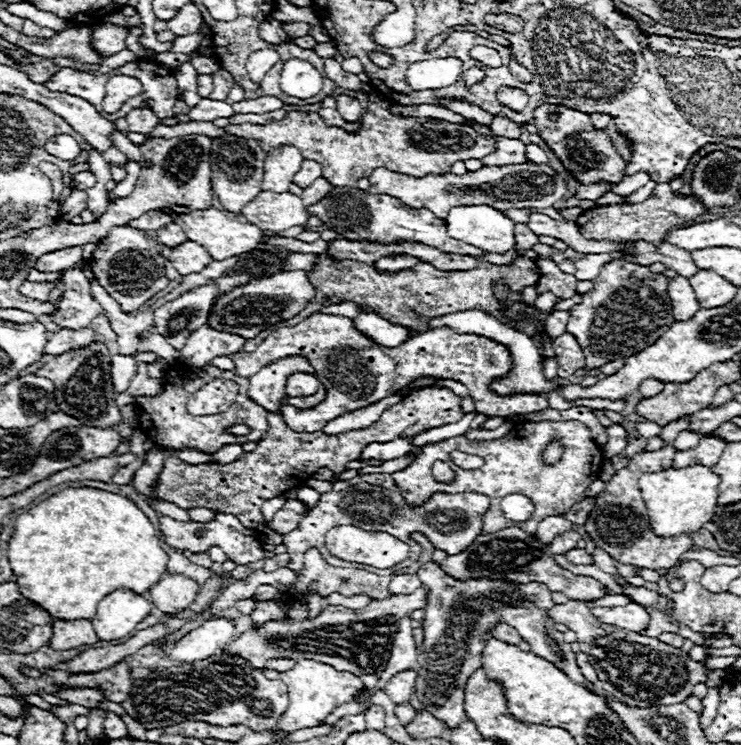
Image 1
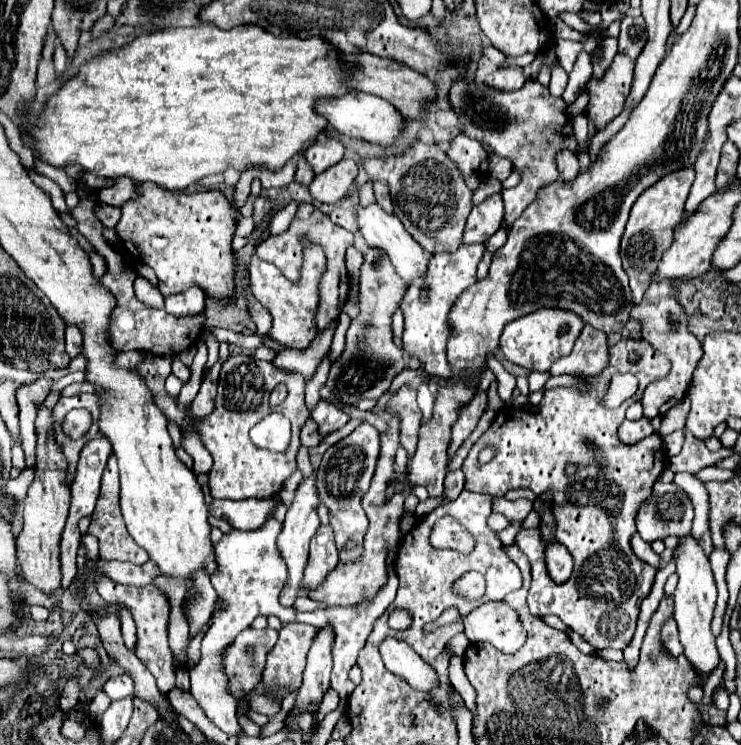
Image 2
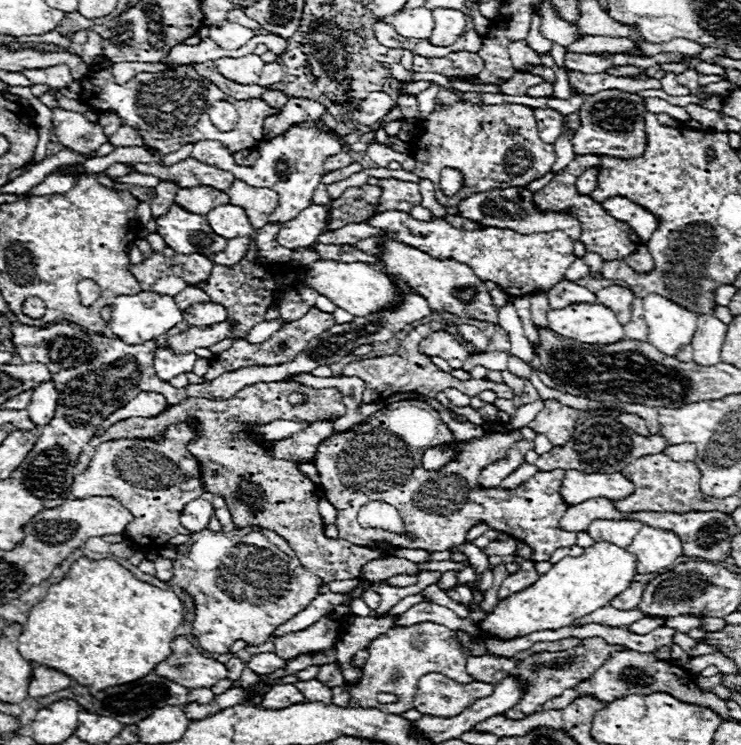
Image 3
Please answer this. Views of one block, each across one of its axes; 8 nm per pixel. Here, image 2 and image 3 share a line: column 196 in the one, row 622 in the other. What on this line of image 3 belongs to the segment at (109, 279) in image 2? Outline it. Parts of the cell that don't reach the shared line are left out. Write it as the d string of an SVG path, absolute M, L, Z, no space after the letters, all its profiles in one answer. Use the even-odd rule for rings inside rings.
M322 616L318 622L312 626L300 630L300 632L290 632L280 638L276 638L276 654L284 660L296 658L298 654L310 654L310 652L320 652L328 650L336 644L338 634L340 634L340 624L328 616Z

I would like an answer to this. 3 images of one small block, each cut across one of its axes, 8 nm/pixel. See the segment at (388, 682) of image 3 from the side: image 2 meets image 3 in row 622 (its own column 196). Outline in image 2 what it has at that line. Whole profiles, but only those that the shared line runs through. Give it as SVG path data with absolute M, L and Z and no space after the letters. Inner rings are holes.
M246 354L230 356L220 370L218 394L214 398L214 410L194 424L204 448L214 458L208 472L212 498L224 500L244 500L244 498L270 498L282 488L282 482L296 470L296 454L300 448L300 428L308 420L310 412L304 404L306 380L300 372L284 374L270 362L256 360ZM276 386L286 386L288 396L276 408L270 408L268 398ZM264 398L264 400L262 400ZM270 412L282 412L292 422L292 442L286 452L270 452L252 444L248 430L258 424Z

